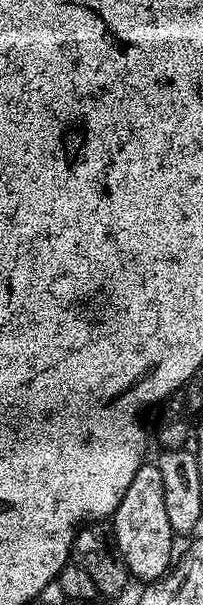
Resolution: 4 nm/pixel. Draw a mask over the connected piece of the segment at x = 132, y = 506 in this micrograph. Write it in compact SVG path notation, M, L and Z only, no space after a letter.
M156 464L141 465L134 475L134 480L130 482L130 487L126 487L126 495L122 495L122 503L118 503L116 512L110 518L110 524L124 566L135 580L137 577L138 580L144 581L143 583L155 583L169 572L174 561L174 534L170 527L170 518L166 515L166 503L162 500L162 475L158 475Z

